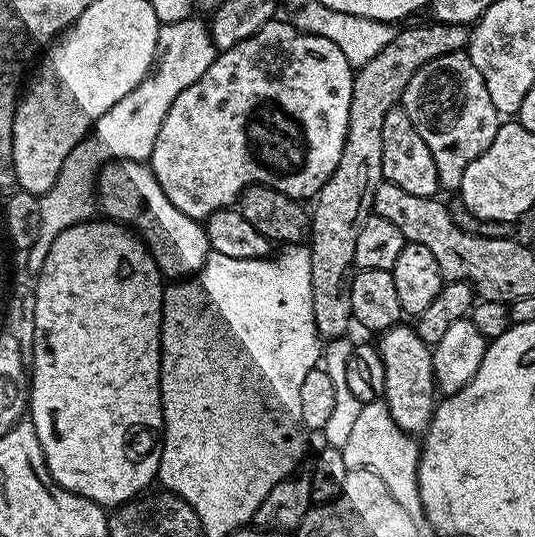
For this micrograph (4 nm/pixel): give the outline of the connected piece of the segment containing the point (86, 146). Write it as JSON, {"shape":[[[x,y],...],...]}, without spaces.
{"shape":[[[204,40],[204,42],[197,44],[196,50],[197,62],[193,66],[157,65],[154,70],[154,78],[156,74],[156,90],[152,90],[151,81],[145,80],[142,84],[138,84],[138,88],[134,88],[134,92],[122,96],[122,100],[118,100],[118,104],[114,104],[114,108],[110,108],[110,112],[106,112],[106,116],[99,118],[88,137],[83,138],[76,145],[74,152],[70,152],[70,156],[66,156],[62,168],[58,172],[58,180],[54,180],[54,184],[45,194],[39,195],[40,207],[42,208],[42,228],[38,232],[38,240],[34,240],[32,247],[26,251],[26,258],[28,258],[29,264],[32,265],[33,271],[40,271],[42,264],[46,260],[46,252],[50,252],[50,244],[54,244],[54,240],[58,240],[61,232],[79,222],[89,221],[95,215],[92,213],[97,213],[98,175],[107,162],[147,163],[151,159],[154,152],[154,140],[158,140],[158,128],[162,128],[162,120],[166,120],[166,112],[170,112],[170,104],[174,104],[176,97],[190,84],[198,81],[202,76],[202,72],[206,72],[214,47],[211,41]]]}

